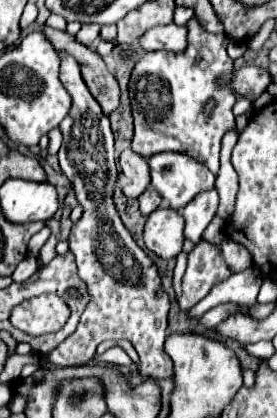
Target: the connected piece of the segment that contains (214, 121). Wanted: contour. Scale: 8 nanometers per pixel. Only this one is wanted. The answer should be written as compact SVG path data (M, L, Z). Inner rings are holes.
M193 17L187 23L189 37L187 49L181 53L151 51L135 63L129 81L129 97L133 105L135 137L131 149L145 159L163 153L177 151L203 163L213 175L219 173L219 151L223 133L235 125L233 103L235 95L221 81L229 81L233 73L233 59L227 55L229 37L225 33L213 35L201 29ZM207 99L215 99L217 107L211 117L201 113Z

